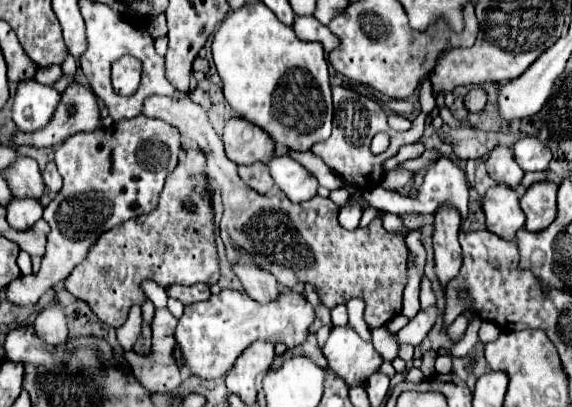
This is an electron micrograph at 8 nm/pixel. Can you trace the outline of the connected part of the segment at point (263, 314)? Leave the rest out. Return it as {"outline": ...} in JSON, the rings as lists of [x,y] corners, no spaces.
{"outline":[[[222,289],[218,295],[212,295],[208,301],[192,303],[184,307],[184,315],[178,319],[174,339],[180,347],[178,367],[190,369],[192,375],[200,379],[218,379],[226,375],[236,357],[256,339],[270,343],[282,341],[292,349],[294,345],[306,339],[310,323],[314,321],[312,305],[304,295],[296,291],[280,293],[276,301],[260,305],[246,291]]]}

